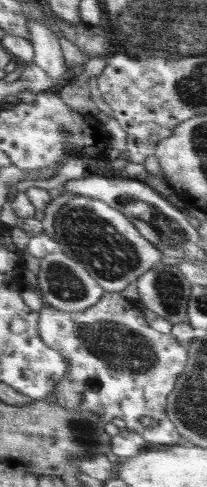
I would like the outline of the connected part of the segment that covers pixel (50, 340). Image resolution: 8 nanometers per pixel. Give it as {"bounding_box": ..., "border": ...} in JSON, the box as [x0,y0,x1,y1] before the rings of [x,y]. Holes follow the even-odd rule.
{"bounding_box":[38,293,188,447],"border":[[[107,293],[95,305],[88,307],[85,311],[78,312],[64,312],[55,309],[49,305],[44,305],[41,308],[38,315],[38,334],[39,337],[49,346],[51,349],[58,351],[68,363],[67,373],[55,384],[53,391],[51,394],[57,397],[57,402],[59,405],[66,407],[67,409],[80,409],[81,411],[92,411],[96,413],[101,421],[105,422],[105,424],[110,423],[112,419],[121,419],[125,422],[125,427],[127,430],[136,431],[141,437],[144,437],[151,446],[157,445],[157,447],[163,447],[168,445],[175,445],[182,443],[184,440],[179,435],[179,432],[176,428],[171,424],[171,421],[167,418],[166,415],[166,405],[167,398],[171,395],[176,379],[179,375],[182,375],[187,358],[188,358],[188,349],[186,346],[181,345],[176,337],[172,334],[163,334],[157,332],[155,329],[151,328],[147,321],[144,318],[144,314],[142,312],[142,308],[139,304],[134,301],[130,301],[127,298],[124,298],[120,295],[120,293]],[[149,416],[157,421],[157,427],[153,428],[145,428],[140,424],[141,417]]]}

